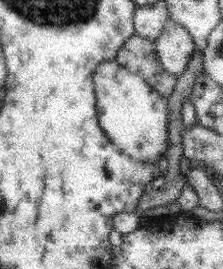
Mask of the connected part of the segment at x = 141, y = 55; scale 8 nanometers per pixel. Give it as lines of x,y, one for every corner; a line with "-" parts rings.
137,34
130,36
118,50
116,62
139,75
159,96
168,99
177,84
178,77
169,74
159,62
155,41

